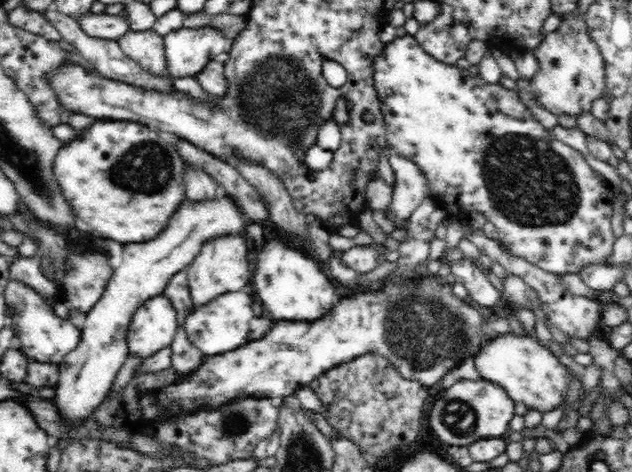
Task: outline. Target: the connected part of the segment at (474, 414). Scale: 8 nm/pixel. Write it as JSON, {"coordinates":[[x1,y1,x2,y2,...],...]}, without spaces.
{"coordinates":[[483,378,477,381,463,379,445,391,433,405,429,413,429,425,439,441,447,445,469,446,483,439,501,438,510,429,509,423,514,415,514,401,502,387]]}

